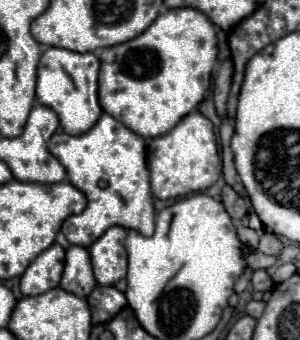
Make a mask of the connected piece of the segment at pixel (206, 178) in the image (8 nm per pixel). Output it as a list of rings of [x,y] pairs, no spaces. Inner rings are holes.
[[[192,111],[172,131],[148,141],[148,167],[150,167],[152,195],[164,201],[164,199],[184,197],[192,191],[204,191],[212,187],[222,175],[222,159],[218,152],[212,121],[198,111]]]

